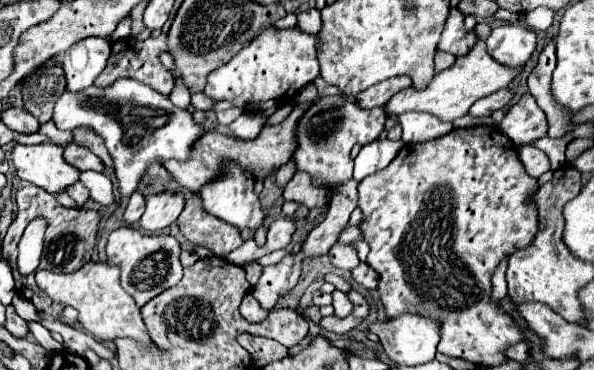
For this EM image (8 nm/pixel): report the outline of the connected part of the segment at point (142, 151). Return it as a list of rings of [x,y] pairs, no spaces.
[[[119,79],[105,89],[91,85],[87,93],[63,93],[55,105],[53,121],[59,129],[67,131],[73,131],[75,127],[93,127],[103,137],[119,181],[121,197],[117,209],[127,207],[131,193],[135,193],[149,165],[161,163],[163,159],[191,159],[193,145],[205,133],[205,127],[199,125],[187,109],[175,107],[169,97],[163,97],[155,89],[133,79]]]

